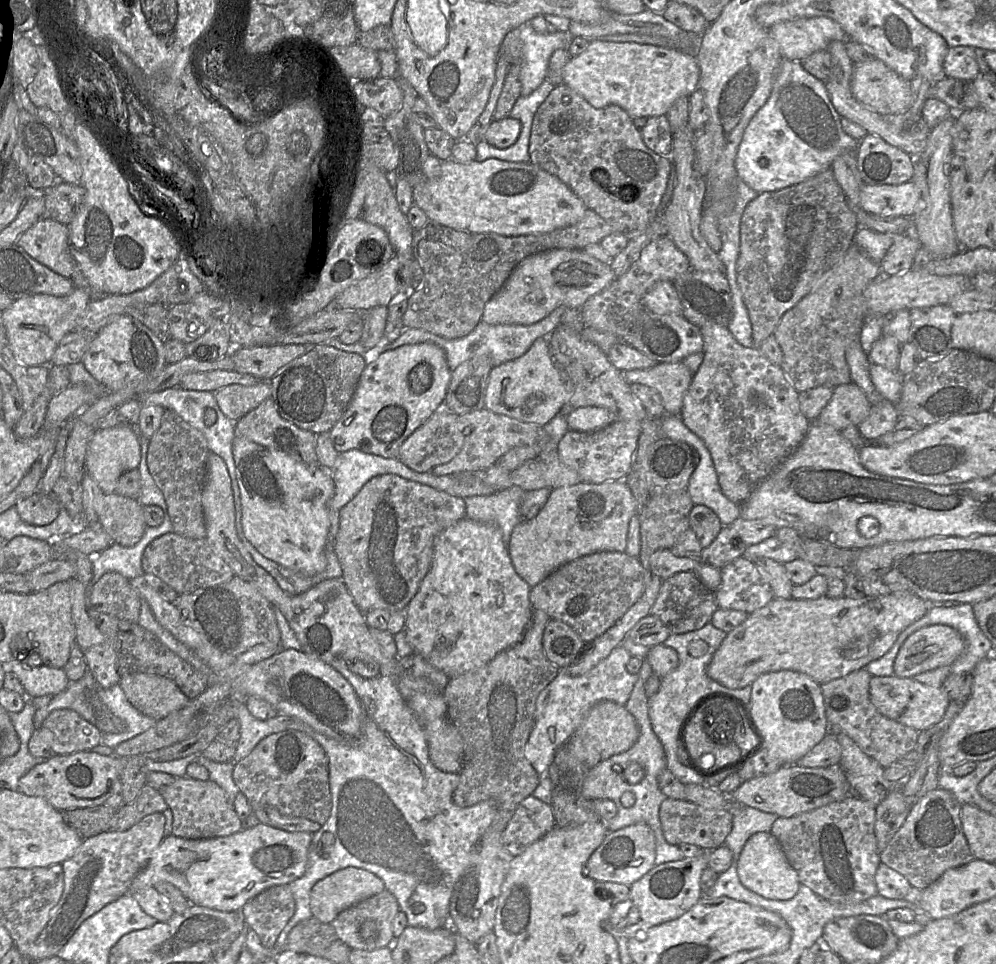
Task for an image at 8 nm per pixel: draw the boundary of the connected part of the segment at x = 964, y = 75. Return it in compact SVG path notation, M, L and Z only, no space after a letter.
M949 47L943 62L943 70L946 77L972 81L979 74L975 48Z

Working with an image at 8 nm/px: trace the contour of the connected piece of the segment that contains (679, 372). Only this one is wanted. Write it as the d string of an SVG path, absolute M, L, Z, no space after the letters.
M683 361L657 362L648 369L623 371L627 383L643 384L656 390L662 398L666 414L670 416L680 416L683 398L692 376Z

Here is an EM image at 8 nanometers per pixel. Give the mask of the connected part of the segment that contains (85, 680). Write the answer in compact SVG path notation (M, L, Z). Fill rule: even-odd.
M86 672L82 679L69 683L64 691L55 695L47 706L36 709L34 716L36 730L42 727L42 723L50 713L61 709L73 710L94 725L93 709L87 698L91 685L95 685L94 679L91 674Z

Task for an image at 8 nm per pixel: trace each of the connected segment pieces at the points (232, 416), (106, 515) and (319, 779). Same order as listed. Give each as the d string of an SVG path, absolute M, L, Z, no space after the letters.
M265 380L250 386L231 384L217 390L214 395L222 413L231 421L237 422L271 397L271 386Z
M116 493L104 494L100 501L98 524L111 537L113 544L132 547L142 538L147 527L144 507L137 499L128 498Z
M286 730L262 739L249 755L234 763L233 780L252 807L271 805L288 817L300 817L321 826L331 814L328 758L313 738Z

